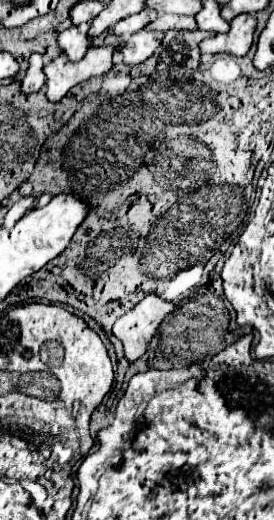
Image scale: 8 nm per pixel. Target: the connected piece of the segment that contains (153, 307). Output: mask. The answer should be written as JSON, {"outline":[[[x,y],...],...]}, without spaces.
{"outline":[[[147,294],[139,304],[135,304],[127,314],[123,314],[115,322],[113,334],[123,342],[125,358],[129,362],[135,362],[147,352],[147,346],[157,334],[159,324],[173,310],[173,302],[167,302],[157,294]]]}

